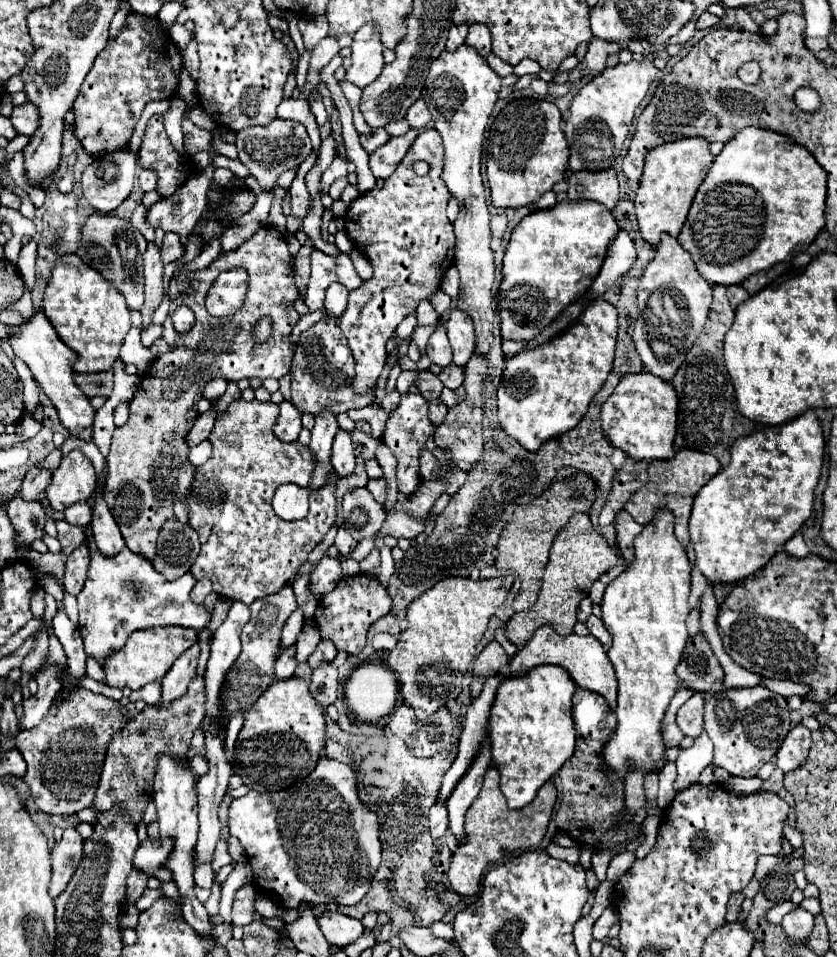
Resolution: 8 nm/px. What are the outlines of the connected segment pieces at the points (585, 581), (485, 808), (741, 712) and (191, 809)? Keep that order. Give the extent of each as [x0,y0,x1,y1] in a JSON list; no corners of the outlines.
[[506,513,618,645],[448,767,556,897],[704,687,790,777],[154,755,212,937]]

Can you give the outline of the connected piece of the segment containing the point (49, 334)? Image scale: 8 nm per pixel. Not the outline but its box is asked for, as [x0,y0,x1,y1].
[8,311,96,441]

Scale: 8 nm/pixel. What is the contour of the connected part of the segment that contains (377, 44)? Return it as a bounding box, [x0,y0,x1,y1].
[346,23,384,89]

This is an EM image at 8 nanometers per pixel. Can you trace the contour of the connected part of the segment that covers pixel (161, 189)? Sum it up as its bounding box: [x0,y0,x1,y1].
[138,115,196,197]

